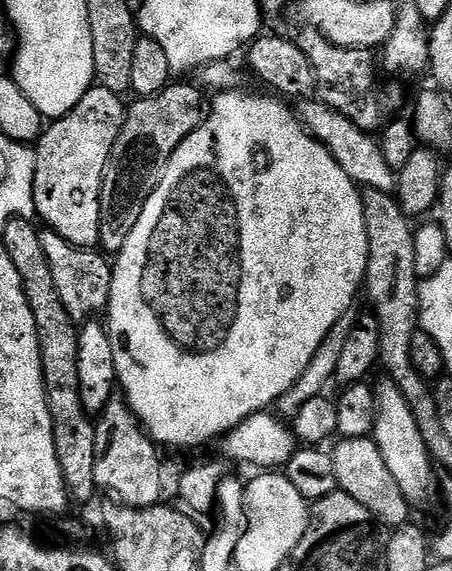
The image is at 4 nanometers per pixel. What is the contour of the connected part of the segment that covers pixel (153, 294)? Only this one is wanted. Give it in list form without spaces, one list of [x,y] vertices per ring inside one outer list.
[[[226,88],[215,93],[213,95],[214,107],[211,110],[209,107],[208,113],[203,117],[201,124],[184,139],[180,144],[180,148],[176,148],[176,152],[172,152],[166,170],[162,174],[160,184],[154,189],[152,196],[148,196],[148,200],[144,204],[144,212],[140,212],[140,220],[136,220],[136,228],[132,228],[132,236],[128,236],[128,244],[124,244],[124,248],[116,255],[116,261],[113,263],[114,279],[112,280],[112,292],[110,293],[108,307],[108,315],[110,314],[108,329],[112,340],[112,356],[116,356],[118,386],[126,402],[134,409],[134,414],[142,421],[142,427],[162,448],[166,448],[166,446],[202,446],[205,442],[212,441],[213,438],[219,437],[218,439],[221,439],[229,434],[231,430],[237,428],[244,419],[273,407],[278,398],[284,396],[300,380],[301,374],[311,363],[312,356],[316,356],[316,348],[320,348],[320,344],[324,344],[330,329],[343,316],[351,313],[352,307],[350,305],[353,304],[354,297],[360,294],[366,281],[368,244],[370,241],[368,240],[368,232],[364,228],[364,204],[362,203],[362,190],[358,183],[350,179],[348,172],[344,172],[344,168],[335,160],[332,152],[328,152],[328,148],[324,148],[324,144],[320,144],[310,135],[309,130],[302,125],[297,113],[291,107],[289,110],[285,106],[287,103],[281,97],[271,96],[269,93],[266,93],[267,95],[249,94],[246,90],[238,89]]]

